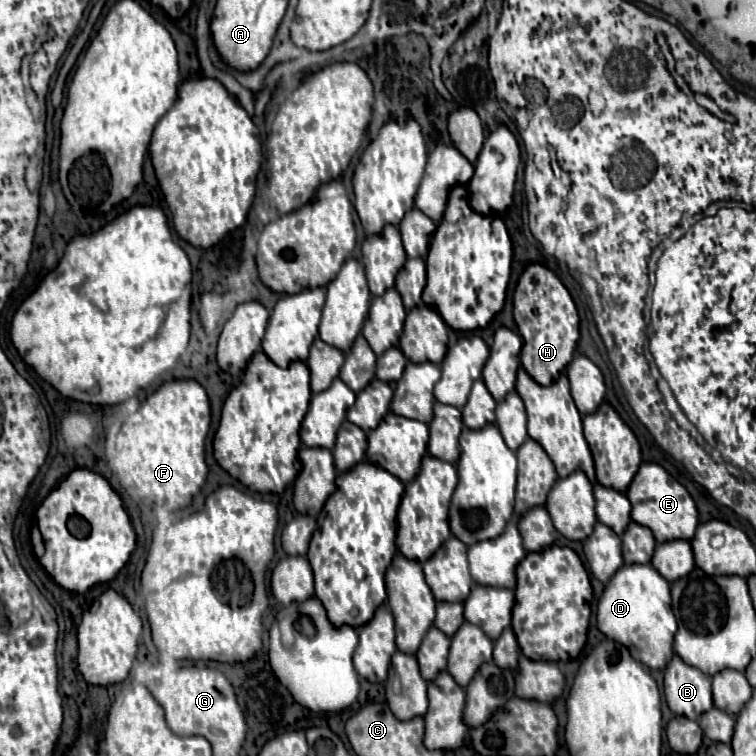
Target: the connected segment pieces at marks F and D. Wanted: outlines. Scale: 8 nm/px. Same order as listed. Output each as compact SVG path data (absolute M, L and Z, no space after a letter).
M194 379L164 383L124 423L116 439L112 471L122 489L134 499L166 503L170 509L190 505L206 481L204 439L210 427L210 403L204 387Z
M650 563L622 565L622 569L618 569L618 573L614 573L614 577L608 581L608 585L604 587L604 593L598 599L596 619L598 619L600 631L606 637L626 645L630 649L630 655L636 661L642 661L650 669L664 669L666 663L670 661L670 657L674 655L672 641L674 641L674 633L676 633L676 617L674 617L672 605L670 605L670 583Z

